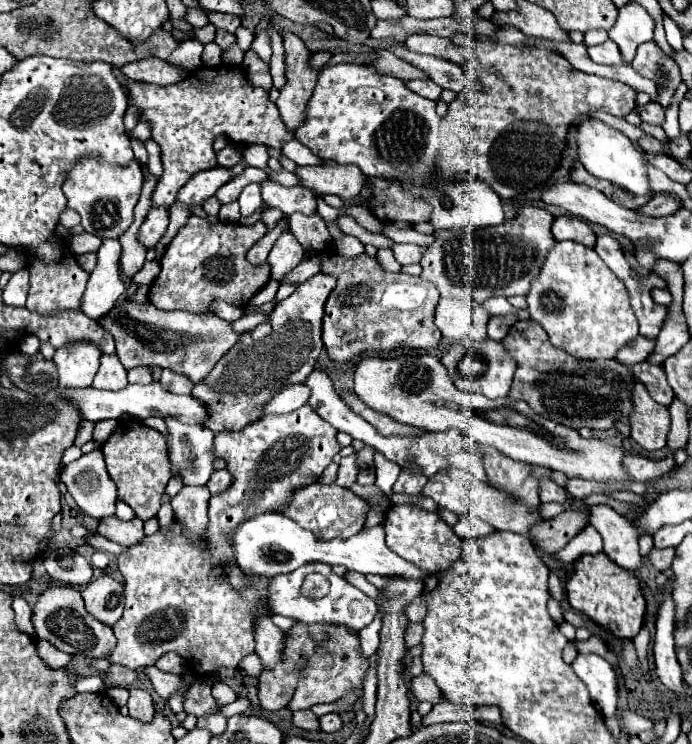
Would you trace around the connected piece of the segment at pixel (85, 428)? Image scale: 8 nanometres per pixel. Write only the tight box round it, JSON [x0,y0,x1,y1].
[76,422,94,446]

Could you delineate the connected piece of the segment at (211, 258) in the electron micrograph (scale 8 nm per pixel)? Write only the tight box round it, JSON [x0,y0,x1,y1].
[148,216,270,314]

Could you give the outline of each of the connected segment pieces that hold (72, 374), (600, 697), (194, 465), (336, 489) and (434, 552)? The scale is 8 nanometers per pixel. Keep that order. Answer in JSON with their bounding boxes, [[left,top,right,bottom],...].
[[54,342,100,388],[572,654,618,718],[166,418,212,486],[282,482,368,540],[384,504,464,574]]

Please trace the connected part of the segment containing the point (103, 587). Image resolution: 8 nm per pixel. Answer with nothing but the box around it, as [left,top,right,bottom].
[82,574,124,626]

